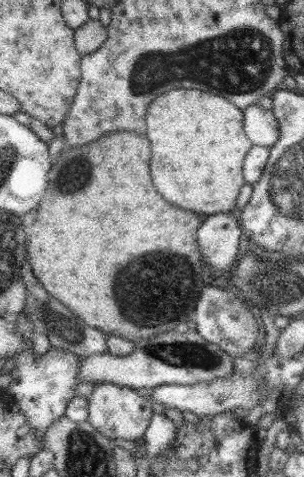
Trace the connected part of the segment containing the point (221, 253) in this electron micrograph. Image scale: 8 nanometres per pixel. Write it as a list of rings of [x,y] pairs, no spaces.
[[[230,212],[209,215],[197,231],[197,243],[203,263],[213,267],[215,275],[225,275],[237,261],[242,228]]]

